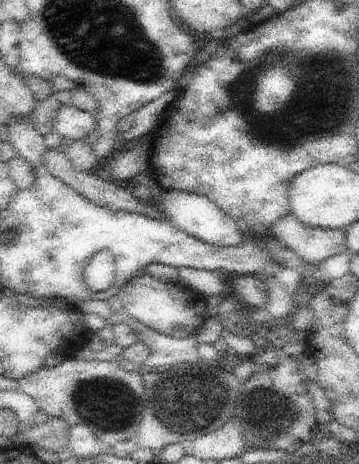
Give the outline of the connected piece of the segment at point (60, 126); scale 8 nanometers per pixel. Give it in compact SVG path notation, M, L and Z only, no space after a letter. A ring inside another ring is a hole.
M62 104L59 108L55 130L63 139L83 139L96 128L96 119L89 112L76 109L69 104Z

